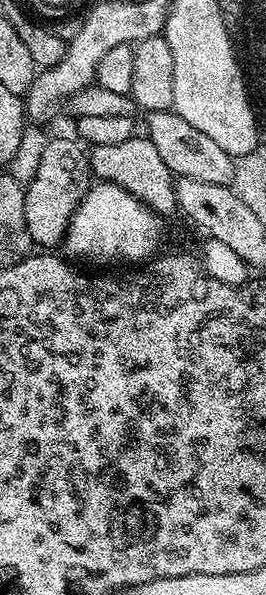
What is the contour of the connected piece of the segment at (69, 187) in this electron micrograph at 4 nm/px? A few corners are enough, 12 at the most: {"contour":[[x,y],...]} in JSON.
{"contour":[[48,138],[25,187],[32,244],[55,249],[92,186],[78,138]]}

